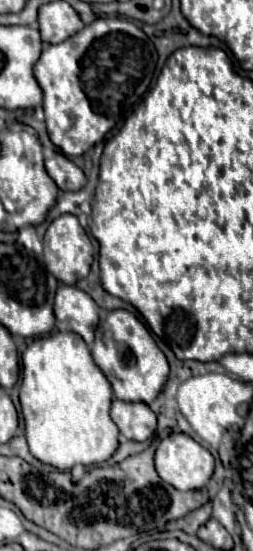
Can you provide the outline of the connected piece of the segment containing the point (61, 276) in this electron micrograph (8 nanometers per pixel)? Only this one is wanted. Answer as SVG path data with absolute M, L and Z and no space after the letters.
M64 213L56 217L44 235L44 263L46 269L64 285L74 285L78 279L84 279L90 273L90 265L94 259L94 249L90 243L90 237L78 223L76 215Z

